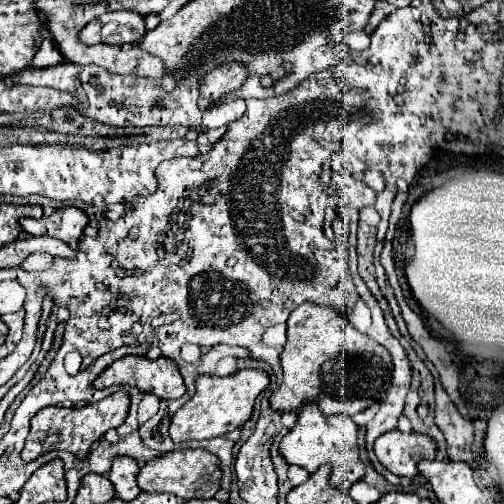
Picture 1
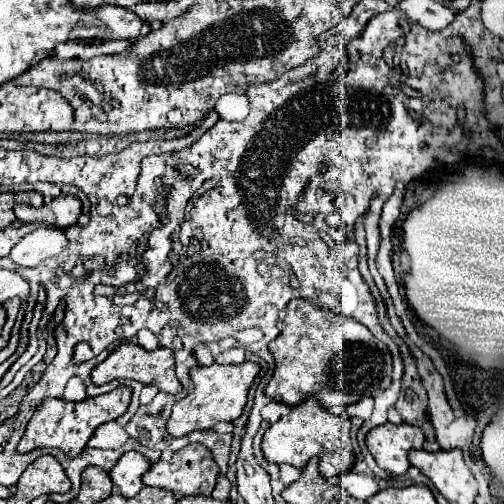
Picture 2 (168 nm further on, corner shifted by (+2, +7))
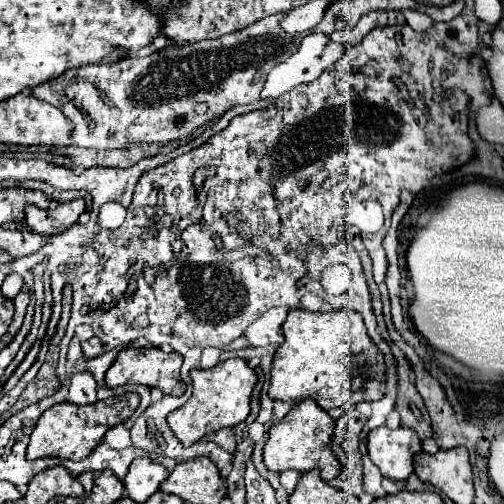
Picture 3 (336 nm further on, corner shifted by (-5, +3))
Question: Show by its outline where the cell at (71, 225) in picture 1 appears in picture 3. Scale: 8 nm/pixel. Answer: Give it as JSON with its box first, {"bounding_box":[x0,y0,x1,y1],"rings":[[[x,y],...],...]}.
{"bounding_box":[25,198,85,236],"rings":[[[81,198],[57,204],[55,210],[41,210],[29,204],[25,208],[25,220],[31,230],[49,236],[49,234],[61,234],[69,230],[83,212],[85,212],[85,200]]]}

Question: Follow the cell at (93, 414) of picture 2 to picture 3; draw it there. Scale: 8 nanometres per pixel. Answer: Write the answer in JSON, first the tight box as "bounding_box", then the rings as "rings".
{"bounding_box":[27,392,139,460],"rings":[[[133,392],[95,402],[91,406],[77,406],[71,402],[55,404],[41,414],[37,426],[33,428],[31,442],[27,446],[27,460],[37,460],[43,456],[83,460],[103,440],[105,432],[115,424],[125,422],[137,410],[137,406],[139,406],[139,394],[133,394]]]}

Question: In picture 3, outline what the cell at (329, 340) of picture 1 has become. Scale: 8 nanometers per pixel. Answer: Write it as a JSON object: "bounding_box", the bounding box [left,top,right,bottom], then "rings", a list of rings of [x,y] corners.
{"bounding_box":[271,308,387,410],"rings":[[[301,308],[289,310],[287,320],[283,324],[285,342],[277,348],[271,370],[271,400],[281,400],[291,406],[299,404],[305,398],[313,398],[323,410],[339,408],[347,402],[357,404],[363,400],[381,400],[385,396],[387,370],[385,356],[367,336],[367,328],[363,318],[353,310],[333,310],[333,312],[307,312]]]}

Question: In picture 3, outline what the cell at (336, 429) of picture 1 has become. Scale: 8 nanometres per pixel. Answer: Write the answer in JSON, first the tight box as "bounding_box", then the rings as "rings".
{"bounding_box":[263,398,341,482],"rings":[[[307,398],[301,404],[295,404],[283,420],[271,426],[269,440],[263,450],[265,466],[271,468],[273,472],[285,472],[285,470],[309,472],[313,468],[319,468],[321,478],[329,482],[341,474],[341,464],[331,450],[333,434],[335,434],[335,420],[331,420],[327,412],[315,404],[315,400]]]}

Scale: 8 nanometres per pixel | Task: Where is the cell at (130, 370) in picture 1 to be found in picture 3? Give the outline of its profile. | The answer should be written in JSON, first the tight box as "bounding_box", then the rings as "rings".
{"bounding_box":[105,348,185,396],"rings":[[[123,348],[117,354],[111,368],[107,370],[105,384],[107,384],[107,388],[117,388],[123,384],[145,384],[149,388],[159,388],[163,394],[181,396],[185,392],[185,384],[179,374],[181,362],[183,362],[183,356],[179,356],[177,352],[163,352],[161,348],[153,348],[153,350]]]}

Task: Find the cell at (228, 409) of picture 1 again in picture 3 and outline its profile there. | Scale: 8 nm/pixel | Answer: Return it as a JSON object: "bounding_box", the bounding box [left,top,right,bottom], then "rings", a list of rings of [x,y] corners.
{"bounding_box":[167,358,257,446],"rings":[[[231,358],[219,362],[215,368],[209,370],[191,370],[193,380],[193,394],[191,398],[175,412],[167,416],[167,422],[179,442],[183,446],[191,446],[199,442],[205,434],[211,434],[225,426],[237,426],[249,416],[249,398],[257,384],[257,374],[253,368],[247,366],[241,358]]]}

